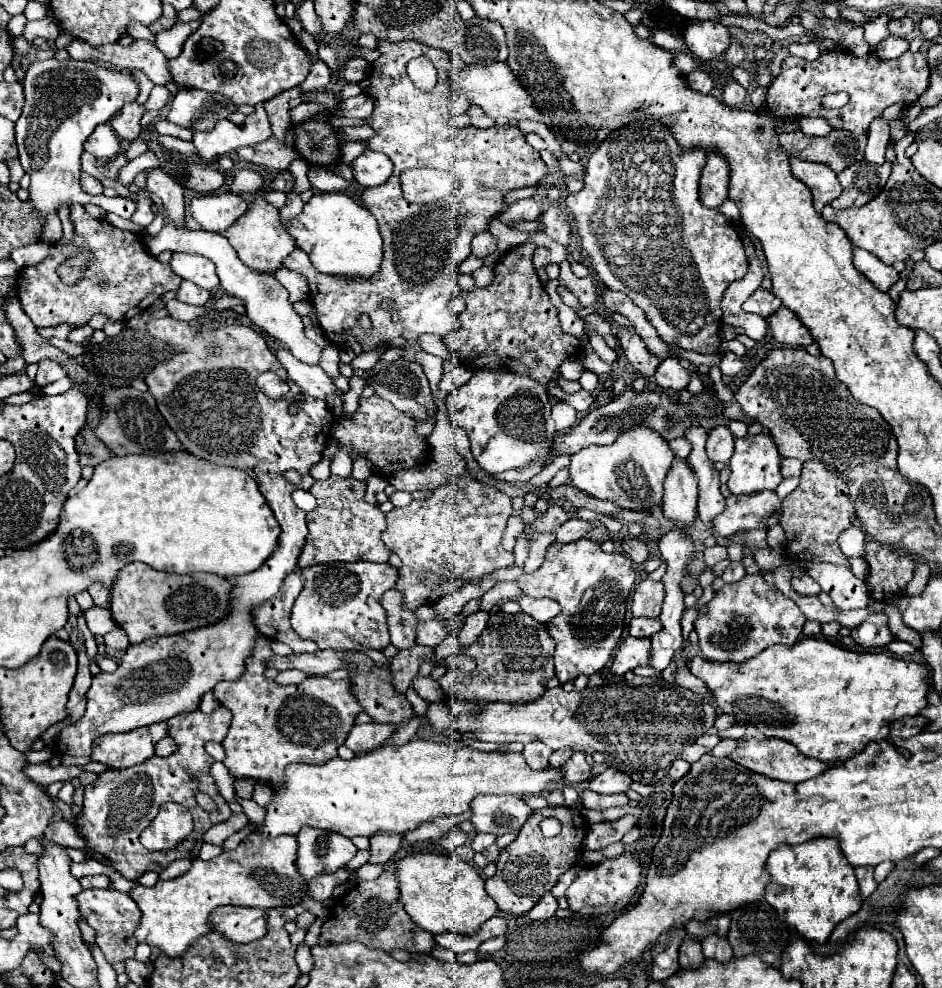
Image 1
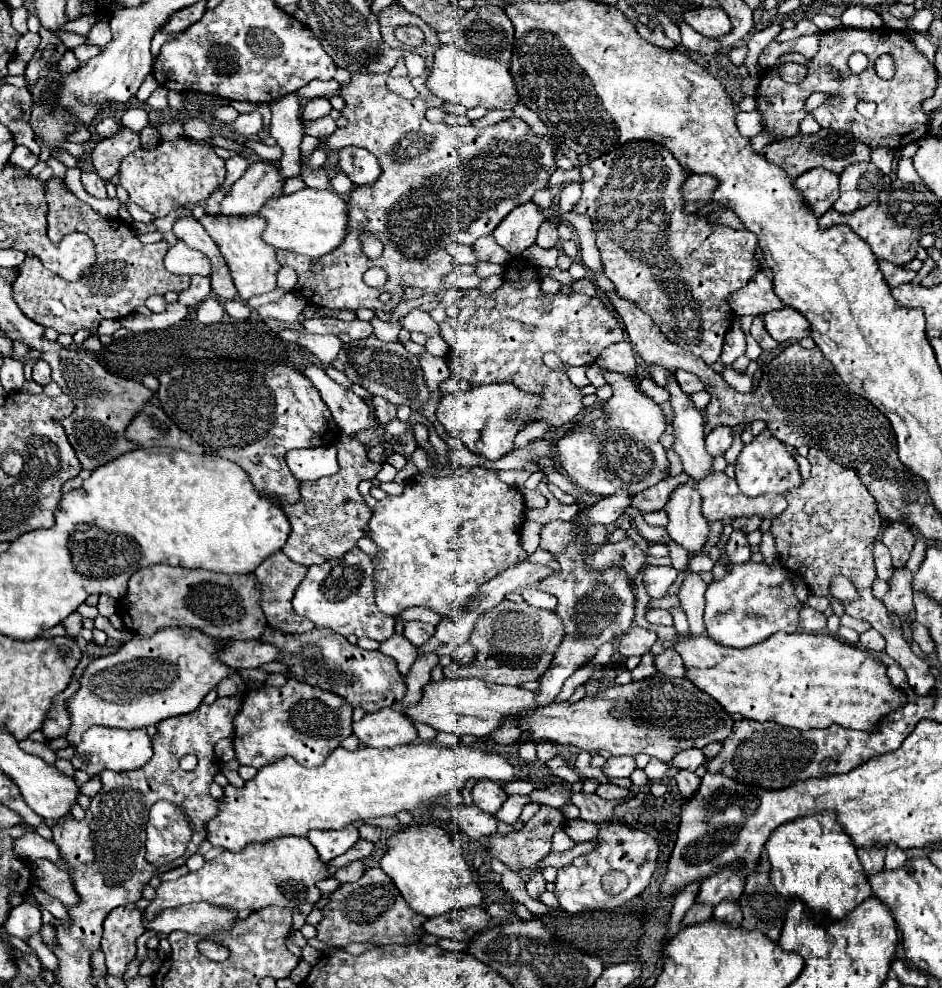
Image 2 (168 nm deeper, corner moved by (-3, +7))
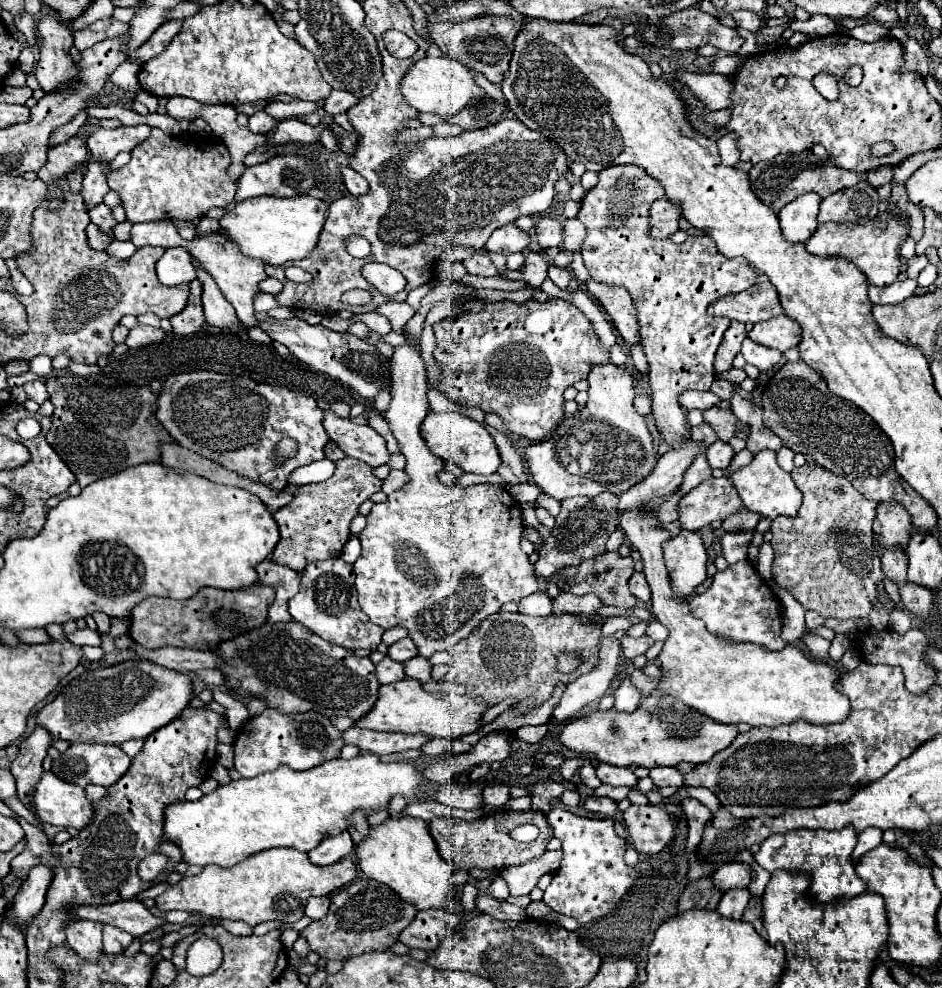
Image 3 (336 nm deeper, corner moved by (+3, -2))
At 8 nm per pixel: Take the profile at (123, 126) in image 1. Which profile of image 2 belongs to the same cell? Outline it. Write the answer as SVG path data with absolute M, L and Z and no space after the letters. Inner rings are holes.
M121 126L119 132L115 132L111 138L103 138L97 142L93 154L91 154L91 162L97 168L97 174L101 176L101 180L109 182L117 170L119 170L119 162L137 150L139 144L139 134L133 132L127 126Z

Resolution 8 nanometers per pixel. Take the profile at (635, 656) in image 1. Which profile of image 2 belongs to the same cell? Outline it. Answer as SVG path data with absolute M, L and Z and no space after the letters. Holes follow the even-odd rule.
M633 626L629 628L629 632L625 632L625 636L619 638L619 644L617 644L617 650L623 658L629 658L629 656L643 656L651 650L651 646L655 644L657 640L657 634L651 632L651 630L645 630L641 626Z

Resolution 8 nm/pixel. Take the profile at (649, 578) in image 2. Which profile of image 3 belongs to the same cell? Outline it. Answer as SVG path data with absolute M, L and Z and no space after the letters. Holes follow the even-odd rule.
M633 573L631 575L631 581L629 581L629 589L631 589L631 593L637 597L637 599L641 599L641 601L651 601L651 589L649 589L649 583L647 583L647 579L645 579L645 575L643 573Z

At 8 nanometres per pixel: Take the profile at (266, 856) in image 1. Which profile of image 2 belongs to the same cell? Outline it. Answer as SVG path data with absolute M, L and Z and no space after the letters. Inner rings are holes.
M283 836L257 844L247 844L241 852L223 852L201 870L189 872L179 880L161 882L155 898L145 910L145 918L153 920L161 910L179 908L183 904L210 900L219 906L229 906L238 912L255 912L265 906L295 908L303 902L317 902L317 880L327 878L327 864L323 864L307 838Z

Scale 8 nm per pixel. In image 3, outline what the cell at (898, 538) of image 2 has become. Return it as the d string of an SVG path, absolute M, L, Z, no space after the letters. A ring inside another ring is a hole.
M893 501L877 505L873 531L877 533L877 539L881 539L881 547L893 545L905 547L911 537L909 529L911 529L911 515L907 513L907 509L903 509L903 505Z

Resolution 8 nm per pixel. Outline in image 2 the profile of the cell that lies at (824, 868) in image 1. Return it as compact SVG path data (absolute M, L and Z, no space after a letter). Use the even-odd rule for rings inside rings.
M821 812L779 826L765 844L771 864L769 880L785 900L801 900L811 912L823 914L821 924L837 922L869 898L871 886L857 860L857 848L835 822L833 812Z

